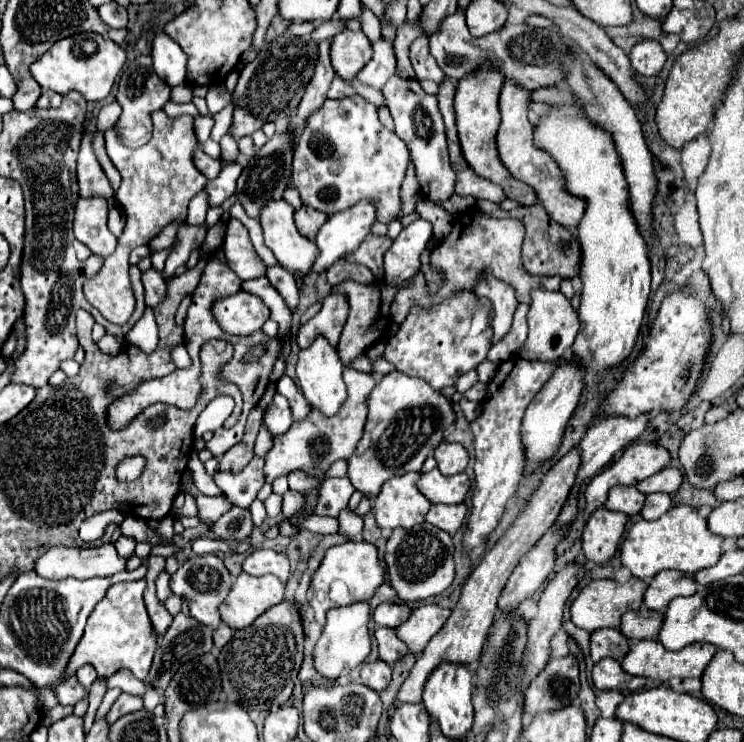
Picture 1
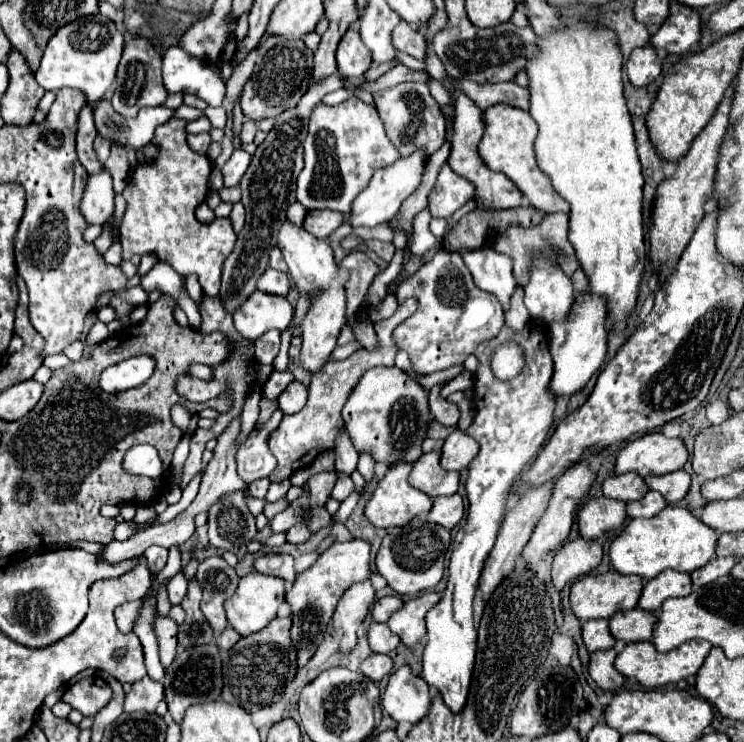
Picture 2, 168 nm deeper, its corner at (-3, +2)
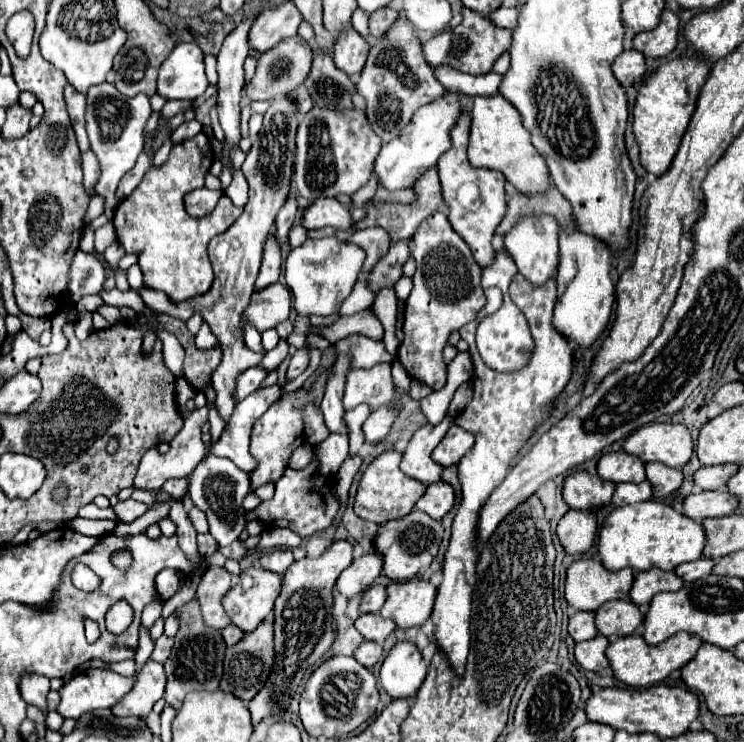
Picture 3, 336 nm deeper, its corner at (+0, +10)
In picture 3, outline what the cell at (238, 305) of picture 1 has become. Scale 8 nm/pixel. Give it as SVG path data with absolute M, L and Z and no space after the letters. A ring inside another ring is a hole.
M276 282L274 286L268 286L252 294L252 302L246 308L244 320L252 322L260 332L276 328L280 322L288 320L290 302L290 290L284 284Z

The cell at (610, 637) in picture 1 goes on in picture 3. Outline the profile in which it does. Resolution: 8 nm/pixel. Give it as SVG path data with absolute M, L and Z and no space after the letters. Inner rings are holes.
M574 612L568 622L568 634L576 640L590 640L598 632L594 630L594 612Z

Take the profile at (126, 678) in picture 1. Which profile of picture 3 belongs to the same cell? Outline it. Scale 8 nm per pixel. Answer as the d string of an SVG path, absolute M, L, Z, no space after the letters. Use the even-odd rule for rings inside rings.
M146 662L138 672L138 682L132 694L112 710L116 716L146 718L152 706L156 704L156 700L164 696L164 688L166 688L164 666L158 662Z

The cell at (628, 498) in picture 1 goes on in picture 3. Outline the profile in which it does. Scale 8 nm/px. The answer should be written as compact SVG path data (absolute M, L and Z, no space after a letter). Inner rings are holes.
M606 452L598 460L598 476L610 482L642 482L646 480L644 462L628 452Z

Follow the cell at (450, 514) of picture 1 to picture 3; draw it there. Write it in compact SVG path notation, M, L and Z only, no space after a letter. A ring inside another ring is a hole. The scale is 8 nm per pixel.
M434 482L426 488L424 496L416 502L416 508L426 512L434 520L440 520L454 506L454 500L456 500L456 494L454 494L450 484Z

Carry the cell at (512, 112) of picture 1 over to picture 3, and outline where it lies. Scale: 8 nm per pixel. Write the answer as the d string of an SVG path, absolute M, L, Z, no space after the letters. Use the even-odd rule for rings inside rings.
M500 94L494 96L474 96L472 104L472 128L468 144L468 160L474 168L498 170L504 174L506 182L524 194L544 192L550 186L550 172L546 170L544 158L536 152L530 142L530 132L522 126L518 110L506 102Z

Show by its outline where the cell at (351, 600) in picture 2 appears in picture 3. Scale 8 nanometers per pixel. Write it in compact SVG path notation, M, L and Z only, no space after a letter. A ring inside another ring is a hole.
M378 552L362 554L352 560L352 564L340 574L336 588L348 598L364 592L370 584L374 584L376 576L382 572L382 556Z

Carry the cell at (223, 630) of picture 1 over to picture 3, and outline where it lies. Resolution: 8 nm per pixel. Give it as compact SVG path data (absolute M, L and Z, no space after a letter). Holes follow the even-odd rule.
M230 624L230 626L226 626L226 628L222 630L222 636L224 636L224 640L226 640L226 646L234 646L234 644L238 644L238 642L242 640L244 632L242 632L238 626Z

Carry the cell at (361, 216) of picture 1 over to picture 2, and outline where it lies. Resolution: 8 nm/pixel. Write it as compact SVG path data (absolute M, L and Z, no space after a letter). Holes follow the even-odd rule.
M417 150L417 154L411 154L409 158L401 158L397 160L393 166L387 166L387 168L381 168L373 174L369 186L353 200L353 208L351 208L351 214L345 218L353 228L359 228L359 226L369 226L369 228L375 228L379 224L387 224L401 208L403 200L415 192L415 188L419 186L421 182L421 176L423 176L423 170L425 170L425 154L421 154L421 150Z

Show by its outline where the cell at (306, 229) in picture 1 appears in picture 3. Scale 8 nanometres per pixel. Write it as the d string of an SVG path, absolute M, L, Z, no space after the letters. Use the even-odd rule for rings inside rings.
M318 198L306 208L302 226L306 230L324 228L324 226L348 230L352 226L352 216L336 198Z

